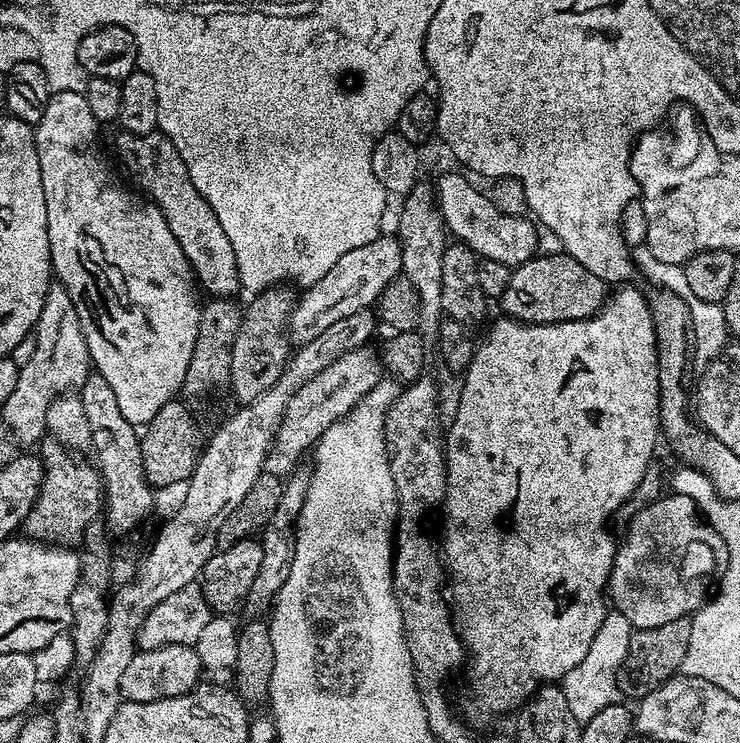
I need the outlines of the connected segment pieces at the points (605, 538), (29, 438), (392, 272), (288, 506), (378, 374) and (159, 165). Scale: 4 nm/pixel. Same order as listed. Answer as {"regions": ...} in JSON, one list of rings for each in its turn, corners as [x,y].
{"regions":[[[[620,286],[615,289],[616,292],[605,299],[599,312],[586,318],[585,320],[571,320],[570,322],[558,322],[557,324],[524,324],[520,320],[511,318],[500,318],[496,325],[489,327],[483,333],[482,339],[476,346],[476,353],[471,362],[468,363],[466,371],[463,373],[464,385],[460,388],[460,397],[456,400],[456,417],[452,420],[452,425],[447,425],[446,439],[444,440],[444,461],[448,469],[446,470],[446,490],[444,491],[444,502],[442,511],[444,511],[444,552],[442,551],[442,563],[446,569],[447,579],[450,581],[450,600],[454,605],[454,623],[458,629],[458,635],[464,642],[467,652],[466,669],[468,668],[468,716],[469,721],[481,720],[488,724],[492,720],[492,715],[504,716],[515,713],[525,700],[529,699],[535,693],[536,689],[553,682],[560,682],[578,662],[582,661],[590,648],[598,628],[602,626],[603,618],[606,613],[606,593],[609,591],[608,579],[612,573],[612,563],[616,557],[617,541],[612,541],[612,536],[608,533],[608,523],[619,513],[620,507],[625,504],[634,494],[638,482],[646,474],[646,470],[653,463],[652,455],[656,452],[656,439],[661,439],[660,431],[660,387],[658,378],[660,377],[660,367],[658,358],[660,353],[656,350],[656,324],[652,320],[652,306],[649,299],[643,296],[636,288],[632,286]]],[[[54,282],[48,288],[46,302],[42,306],[42,314],[36,323],[34,335],[34,358],[20,365],[18,386],[14,386],[14,394],[10,394],[10,398],[6,398],[2,405],[2,420],[8,425],[8,431],[14,434],[19,443],[21,440],[22,443],[32,446],[39,445],[40,441],[45,439],[48,430],[46,416],[53,400],[81,388],[88,373],[93,371],[78,310],[74,310],[70,294],[58,282]]],[[[381,234],[365,246],[342,254],[338,262],[318,282],[309,285],[301,298],[299,295],[295,301],[289,320],[289,339],[298,346],[306,344],[345,316],[375,305],[382,290],[401,275],[401,264],[400,241],[387,234]]],[[[307,467],[300,468],[297,470],[296,473],[293,474],[292,477],[289,478],[289,480],[285,479],[283,481],[284,489],[282,490],[282,498],[278,498],[278,507],[274,510],[274,518],[270,518],[270,522],[265,526],[263,533],[262,533],[262,539],[260,540],[260,545],[262,546],[262,562],[258,565],[258,574],[254,578],[254,583],[250,585],[250,594],[244,599],[244,603],[242,605],[243,611],[248,611],[247,614],[249,617],[252,618],[260,618],[265,615],[271,609],[275,599],[276,595],[278,594],[278,590],[282,590],[282,586],[286,586],[286,578],[290,578],[290,570],[292,569],[292,563],[294,562],[294,554],[296,553],[296,524],[300,520],[300,515],[302,514],[302,506],[306,502],[306,492],[308,490],[308,478],[309,478],[310,472]]],[[[372,346],[344,352],[336,362],[316,374],[290,398],[277,428],[275,451],[280,451],[284,456],[300,456],[307,448],[308,451],[315,449],[316,441],[322,438],[322,434],[326,434],[326,430],[330,430],[334,422],[348,415],[357,402],[370,394],[370,390],[374,390],[374,386],[378,386],[385,376],[383,359]]],[[[159,130],[145,136],[134,136],[126,131],[121,131],[119,135],[116,148],[120,151],[121,162],[136,179],[135,187],[162,210],[174,238],[178,238],[178,246],[182,246],[182,254],[186,254],[190,262],[199,287],[212,298],[235,297],[237,295],[235,292],[239,293],[241,286],[238,262],[234,258],[230,238],[226,238],[226,230],[222,230],[206,198],[198,194],[171,140]]]]}

